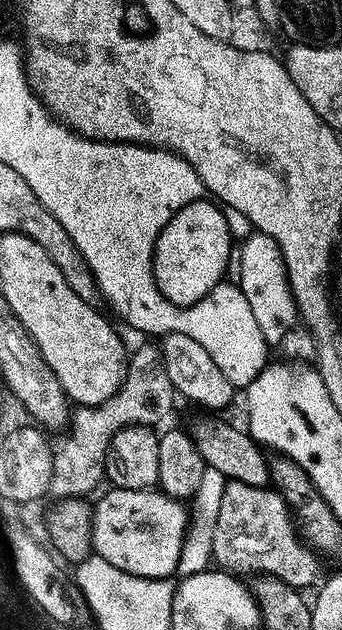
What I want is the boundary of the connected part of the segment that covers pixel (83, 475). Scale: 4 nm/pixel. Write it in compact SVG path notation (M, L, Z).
M157 343L144 344L128 359L127 372L118 392L100 405L77 407L71 413L68 429L53 439L54 476L49 493L55 499L85 497L100 482L103 483L105 457L117 432L127 426L156 428L169 418L176 393L166 372L163 349Z

